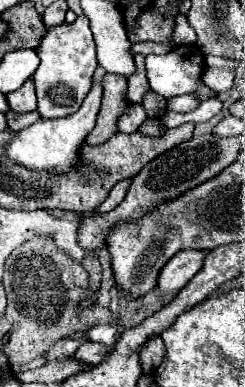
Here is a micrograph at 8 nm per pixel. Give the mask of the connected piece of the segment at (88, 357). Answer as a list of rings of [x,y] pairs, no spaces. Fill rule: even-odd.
[[[88,340],[88,342],[82,342],[82,344],[80,344],[80,348],[76,350],[74,356],[78,356],[78,360],[84,362],[84,364],[88,364],[88,366],[96,366],[96,364],[100,364],[100,362],[106,358],[106,354],[108,354],[110,350],[112,350],[112,348],[100,344],[100,342]]]

